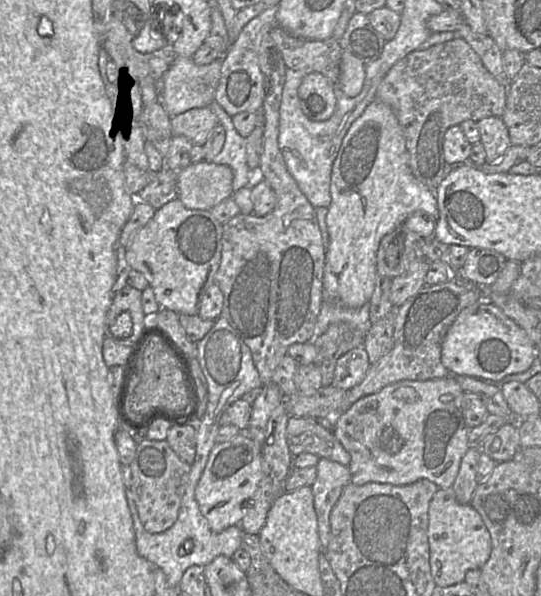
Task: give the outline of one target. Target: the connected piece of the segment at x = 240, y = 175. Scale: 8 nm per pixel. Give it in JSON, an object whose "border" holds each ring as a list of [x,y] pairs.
{"border":[[[213,100],[209,108],[217,116],[218,121],[225,131],[225,140],[221,151],[211,160],[214,164],[223,164],[231,168],[233,174],[233,192],[247,186],[250,181],[252,171],[247,166],[246,161],[246,139],[242,137],[234,128],[232,117]]]}

